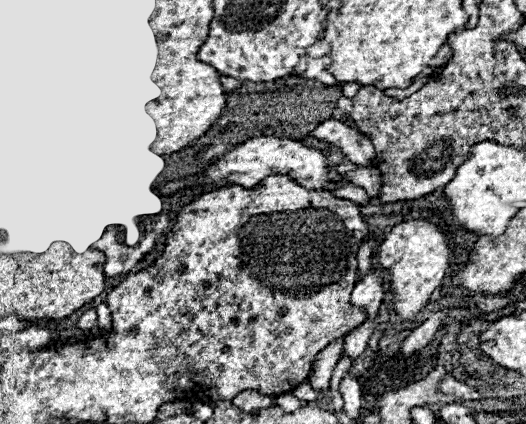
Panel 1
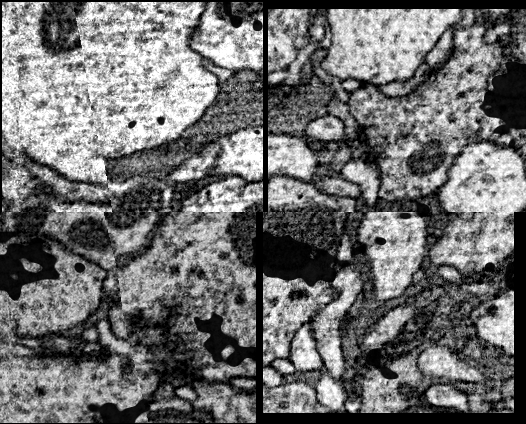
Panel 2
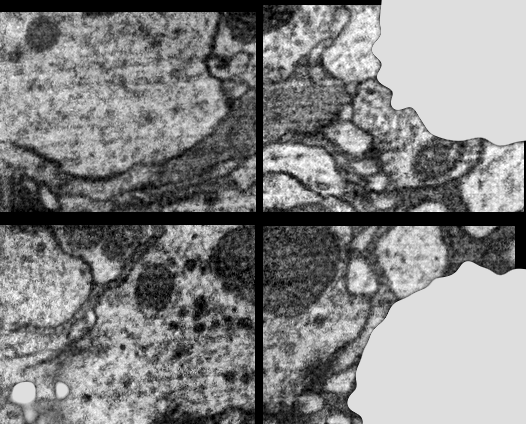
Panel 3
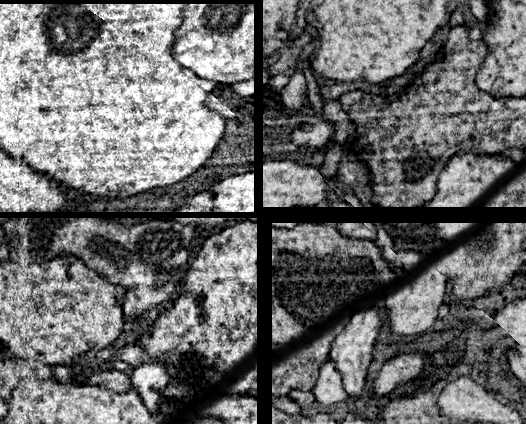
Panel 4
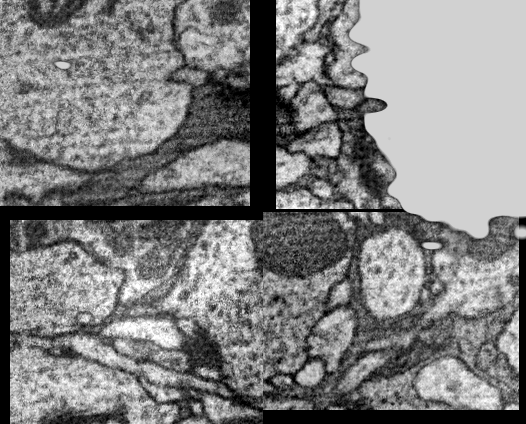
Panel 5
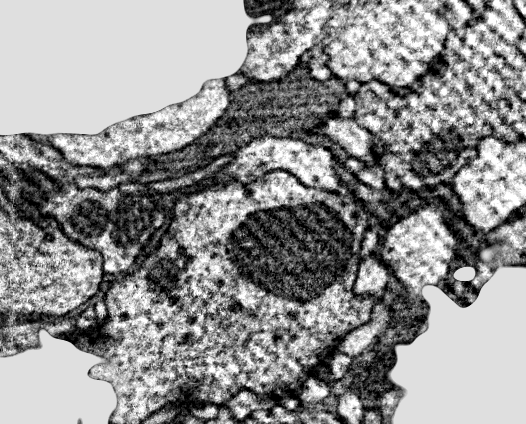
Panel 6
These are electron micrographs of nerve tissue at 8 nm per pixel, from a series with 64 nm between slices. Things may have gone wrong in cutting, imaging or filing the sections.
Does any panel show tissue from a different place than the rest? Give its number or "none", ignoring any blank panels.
none

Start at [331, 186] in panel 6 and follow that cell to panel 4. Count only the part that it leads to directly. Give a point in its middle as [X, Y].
[272, 185]

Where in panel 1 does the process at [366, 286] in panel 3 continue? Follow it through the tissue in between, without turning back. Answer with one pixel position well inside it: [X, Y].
[367, 295]

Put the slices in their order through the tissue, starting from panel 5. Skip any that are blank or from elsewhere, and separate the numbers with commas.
5, 4, 2, 1, 6, 3

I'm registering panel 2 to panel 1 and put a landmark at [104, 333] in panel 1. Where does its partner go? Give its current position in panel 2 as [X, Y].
[100, 345]

